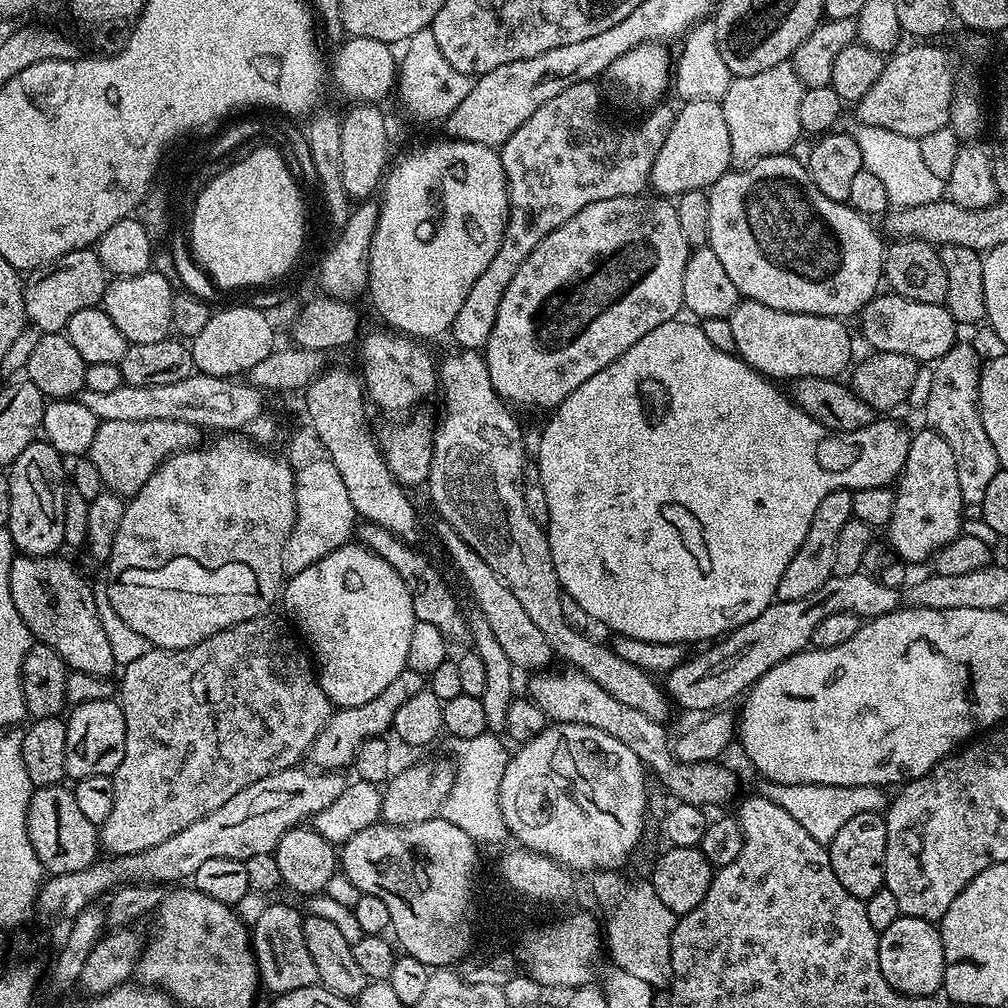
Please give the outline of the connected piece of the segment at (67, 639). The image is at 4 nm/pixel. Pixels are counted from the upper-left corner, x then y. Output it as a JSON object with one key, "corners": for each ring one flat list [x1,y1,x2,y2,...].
{"corners":[[23,554,13,555,12,569,10,570,10,598,14,598,14,606,18,610,18,614,22,618,22,622,26,622,26,626,33,634,33,637,39,643,50,646,53,650,64,659,65,664,73,672,85,672,86,674,94,674,95,676,111,677,112,671,118,668,114,660,113,651,111,650,110,641,106,638,106,632,103,630,102,622,99,620,98,610,95,609,94,594,92,593,93,585,84,581,84,576,71,564,68,560,63,560,63,555,57,554,55,556,25,556]]}

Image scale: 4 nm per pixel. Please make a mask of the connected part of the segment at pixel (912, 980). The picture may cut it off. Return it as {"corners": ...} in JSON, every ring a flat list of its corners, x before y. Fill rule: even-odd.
{"corners":[[900,916,880,933,878,966,882,978,903,996,936,996,944,986,944,951,939,927,931,920]]}

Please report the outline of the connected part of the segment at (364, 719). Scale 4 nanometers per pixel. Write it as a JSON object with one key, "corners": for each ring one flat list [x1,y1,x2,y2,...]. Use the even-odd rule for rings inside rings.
{"corners":[[407,667,402,670,402,674,398,674,398,678,394,678,394,682,390,682,390,686,386,686,386,690,382,690,382,694,370,698,370,702,333,711,332,717,312,743,310,760,316,763,313,765,320,770,344,770,347,764,349,767,355,761,358,746,362,746,362,742,366,742,369,736,384,736,392,727,392,719,398,706,402,706,406,698,425,691,425,688,425,676]]}

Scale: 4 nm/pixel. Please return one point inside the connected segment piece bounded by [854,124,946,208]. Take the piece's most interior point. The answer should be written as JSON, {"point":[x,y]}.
{"point":[897,161]}

